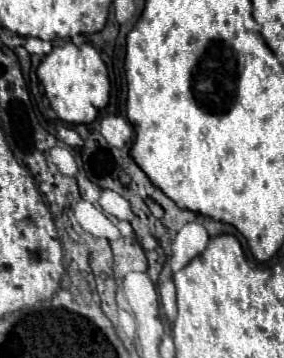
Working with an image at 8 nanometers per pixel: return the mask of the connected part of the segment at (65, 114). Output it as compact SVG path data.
M91 44L55 46L49 56L39 64L37 76L45 86L45 94L57 116L69 124L91 124L99 112L109 104L109 74L99 52Z

